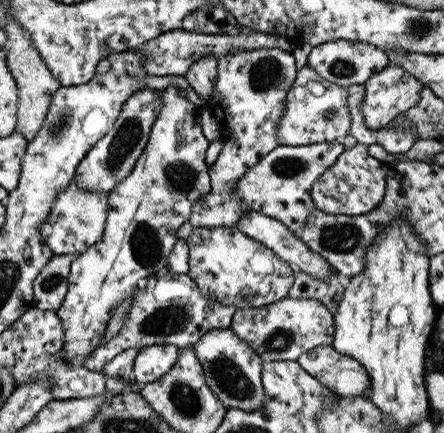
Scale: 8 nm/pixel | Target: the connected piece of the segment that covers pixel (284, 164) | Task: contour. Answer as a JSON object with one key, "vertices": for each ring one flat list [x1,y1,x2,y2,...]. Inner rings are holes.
{"vertices":[[336,141,304,146,278,145,237,182,235,195,243,199,253,210,274,217,293,233,298,234,301,227,305,225,306,219,316,208,311,197,313,183,345,150,344,144]]}

